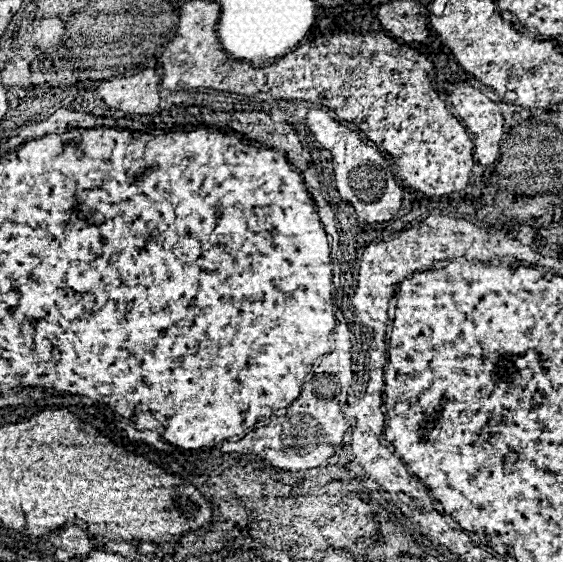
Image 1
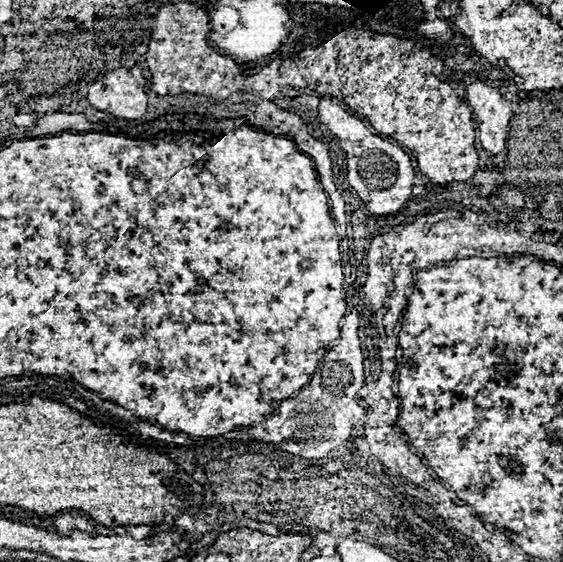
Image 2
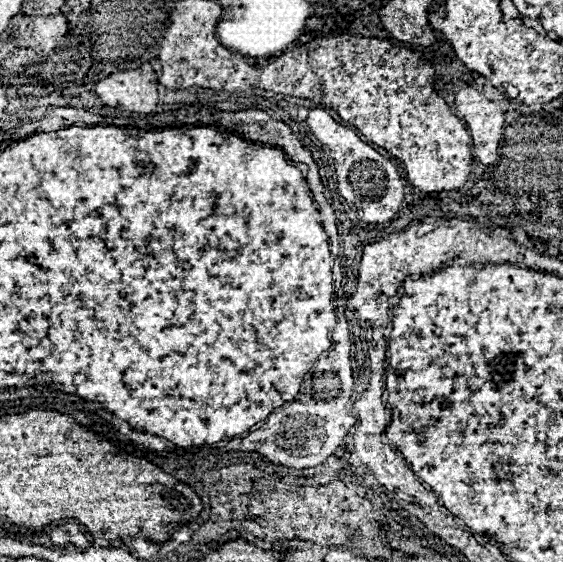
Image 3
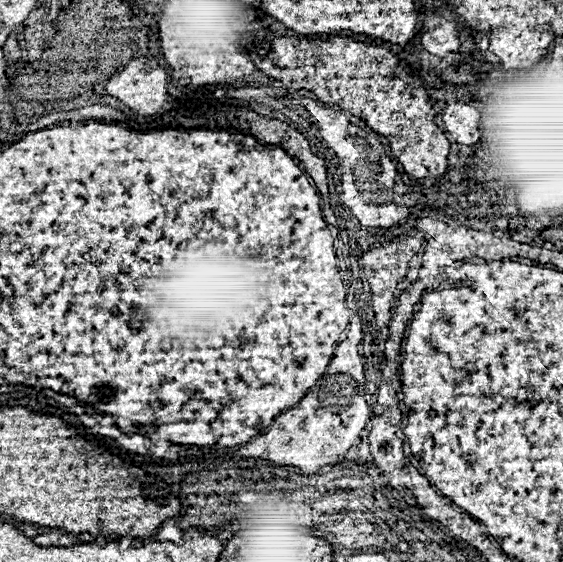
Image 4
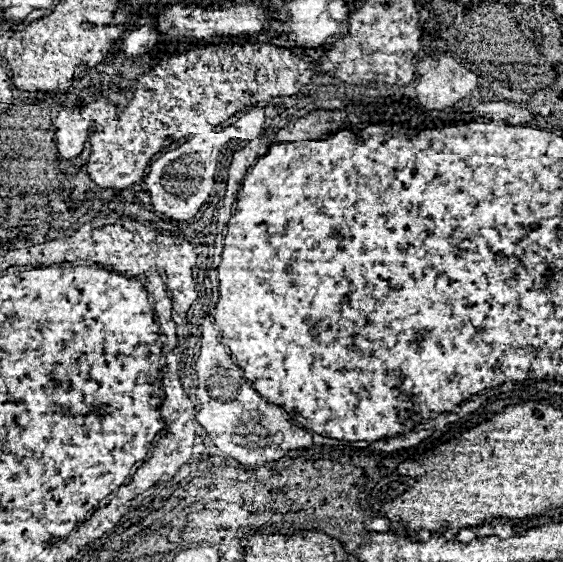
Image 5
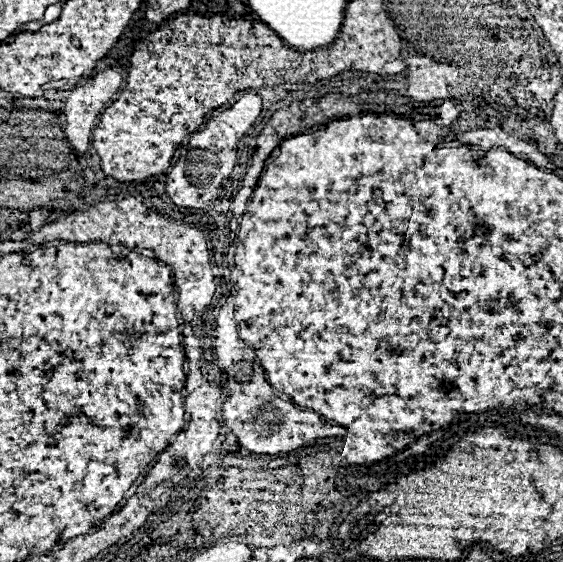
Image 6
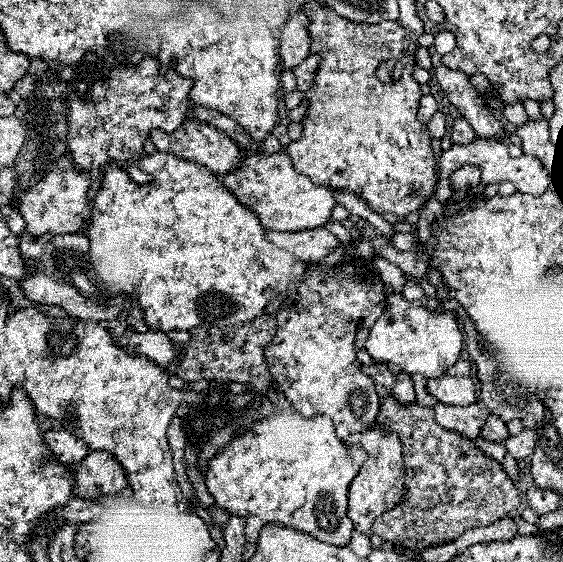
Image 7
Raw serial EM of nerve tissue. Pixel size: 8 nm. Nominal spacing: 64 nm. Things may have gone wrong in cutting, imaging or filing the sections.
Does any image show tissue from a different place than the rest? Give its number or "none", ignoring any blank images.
7

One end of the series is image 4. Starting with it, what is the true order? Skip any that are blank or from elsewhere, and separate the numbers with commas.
4, 5, 2, 3, 1, 6

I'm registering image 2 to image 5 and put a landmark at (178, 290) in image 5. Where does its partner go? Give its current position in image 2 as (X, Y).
(383, 282)

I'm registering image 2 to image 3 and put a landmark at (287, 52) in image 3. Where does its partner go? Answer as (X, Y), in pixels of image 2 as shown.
(277, 61)

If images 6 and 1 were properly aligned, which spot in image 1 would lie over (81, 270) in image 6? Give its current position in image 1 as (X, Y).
(486, 286)

